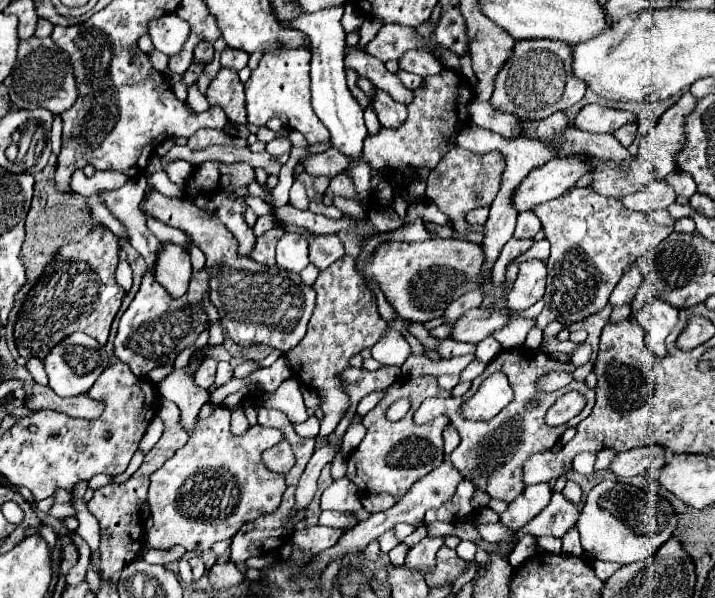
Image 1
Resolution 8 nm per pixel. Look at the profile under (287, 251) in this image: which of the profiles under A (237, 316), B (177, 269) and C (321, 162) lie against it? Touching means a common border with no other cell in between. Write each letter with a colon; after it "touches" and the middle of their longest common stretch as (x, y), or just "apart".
A: touches (286, 269)
B: apart
C: apart

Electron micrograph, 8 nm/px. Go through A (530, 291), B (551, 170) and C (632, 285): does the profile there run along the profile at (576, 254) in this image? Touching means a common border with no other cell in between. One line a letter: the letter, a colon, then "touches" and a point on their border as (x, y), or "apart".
A: touches (546, 279)
B: touches (549, 200)
C: touches (619, 280)

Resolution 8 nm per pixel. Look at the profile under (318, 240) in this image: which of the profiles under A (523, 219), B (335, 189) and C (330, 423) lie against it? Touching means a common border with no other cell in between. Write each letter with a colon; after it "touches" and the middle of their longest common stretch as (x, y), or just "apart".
A: apart
B: apart
C: touches (332, 263)

